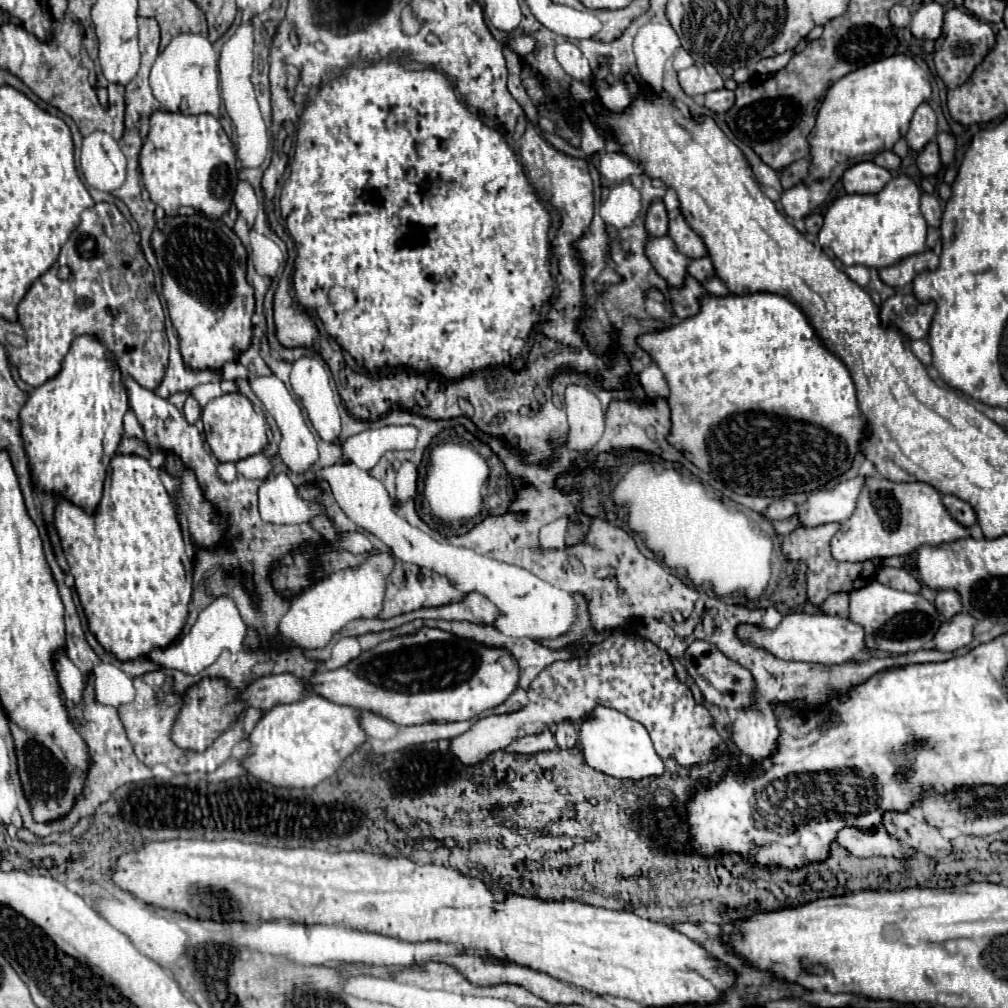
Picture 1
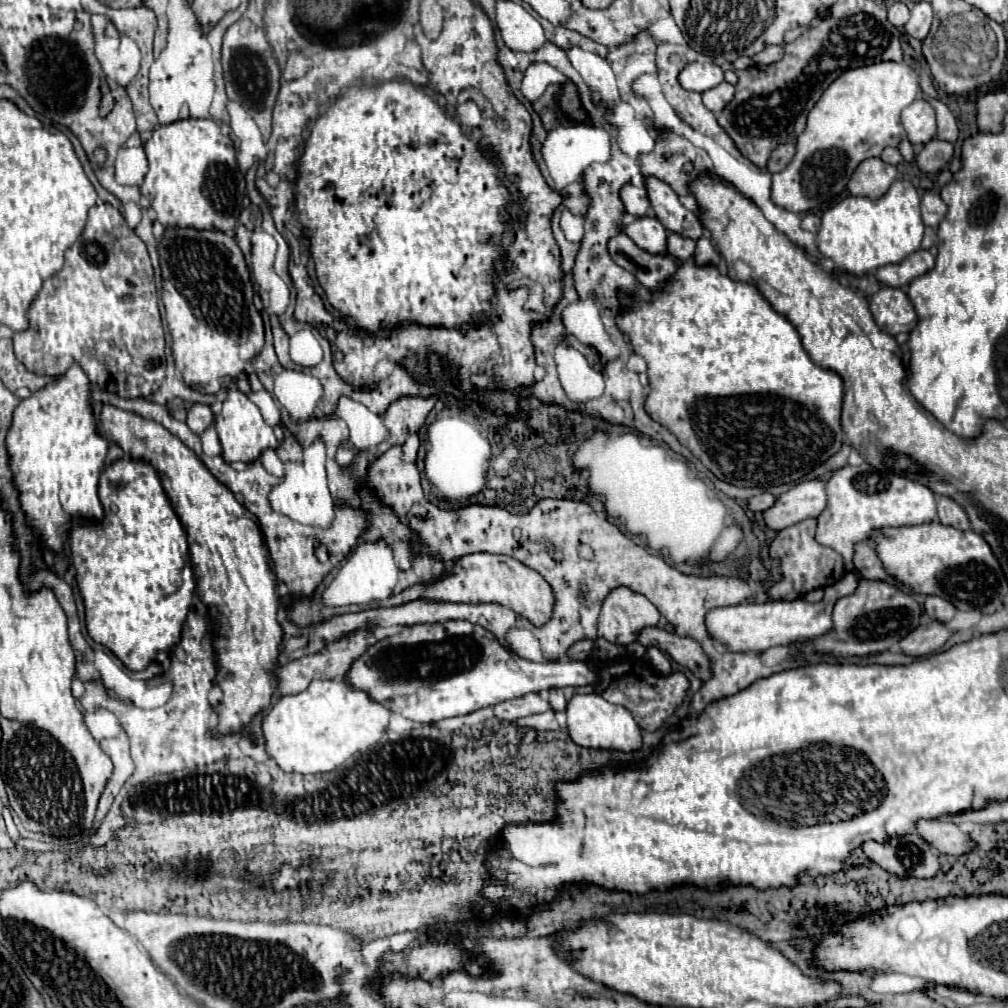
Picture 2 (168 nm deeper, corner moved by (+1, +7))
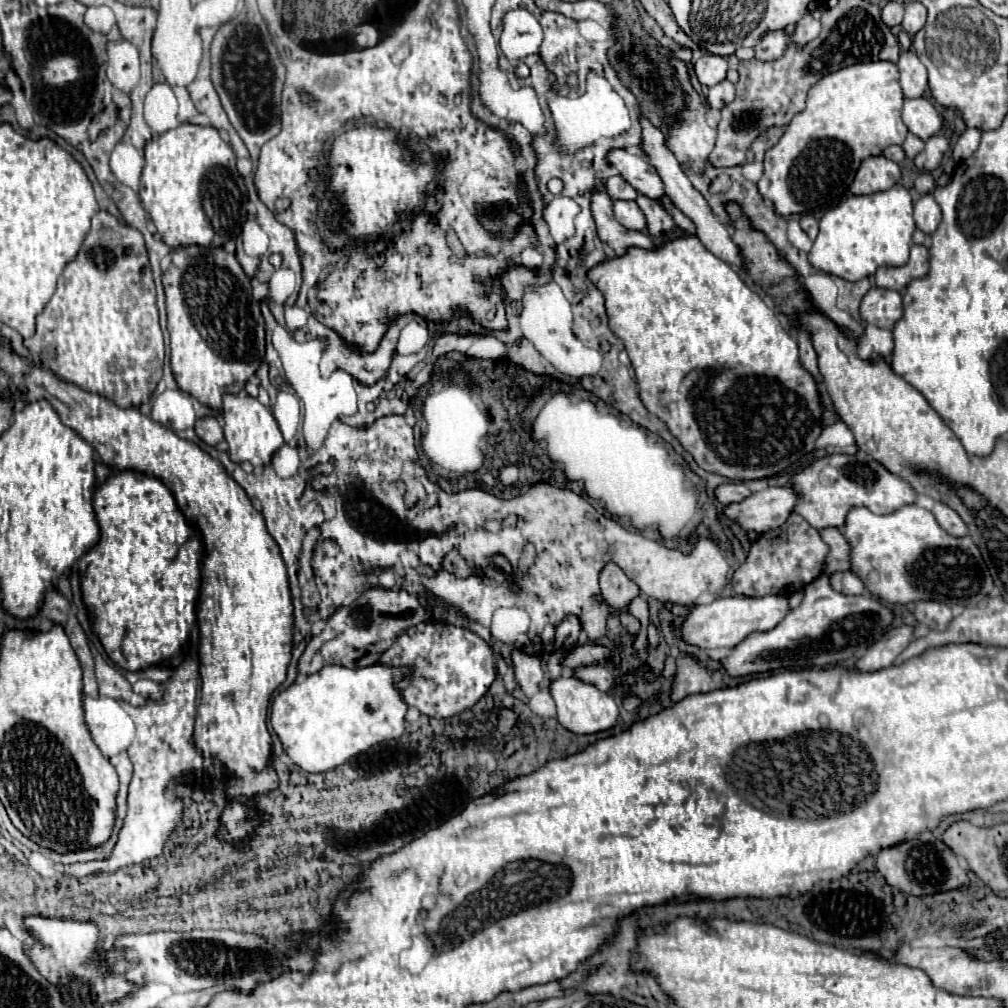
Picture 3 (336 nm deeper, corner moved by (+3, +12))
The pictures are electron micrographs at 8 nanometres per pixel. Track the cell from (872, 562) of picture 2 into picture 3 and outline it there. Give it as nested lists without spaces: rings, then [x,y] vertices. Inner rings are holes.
[[[825,528],[821,530],[821,538],[829,544],[831,552],[825,562],[825,574],[833,572],[845,572],[851,568],[851,546],[841,530],[837,528]]]

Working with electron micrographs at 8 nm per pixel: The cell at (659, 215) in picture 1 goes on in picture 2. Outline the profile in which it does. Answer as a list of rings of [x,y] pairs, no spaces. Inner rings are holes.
[[[631,183],[623,185],[619,191],[619,197],[625,205],[625,211],[635,215],[635,217],[645,217],[649,211],[649,199],[647,199],[647,191],[643,187],[635,187]]]

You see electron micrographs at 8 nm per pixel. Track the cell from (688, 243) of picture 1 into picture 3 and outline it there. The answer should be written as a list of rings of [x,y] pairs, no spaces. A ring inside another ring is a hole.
[[[611,150],[609,152],[609,162],[613,168],[621,172],[621,176],[639,192],[645,194],[647,198],[653,198],[661,202],[665,196],[665,186],[663,180],[659,178],[657,170],[649,166],[649,162],[641,156],[633,156],[627,150]]]

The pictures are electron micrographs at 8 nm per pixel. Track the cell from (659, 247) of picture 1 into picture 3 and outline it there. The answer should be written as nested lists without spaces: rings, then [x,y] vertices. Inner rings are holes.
[[[615,200],[613,202],[613,212],[615,218],[629,230],[643,230],[647,226],[645,214],[637,206],[637,202],[625,202],[625,200]]]

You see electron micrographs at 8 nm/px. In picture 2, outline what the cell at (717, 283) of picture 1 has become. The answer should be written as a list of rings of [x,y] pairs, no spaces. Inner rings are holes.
[[[699,237],[695,243],[697,243],[697,247],[695,247],[695,261],[699,265],[707,265],[707,263],[717,265],[719,257],[717,257],[717,251],[715,251],[713,243],[707,237]]]

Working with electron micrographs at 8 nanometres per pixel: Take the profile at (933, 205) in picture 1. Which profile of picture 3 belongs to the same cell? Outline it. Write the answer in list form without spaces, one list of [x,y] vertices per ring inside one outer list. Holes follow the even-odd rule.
[[[923,194],[915,204],[915,224],[925,234],[933,234],[937,224],[941,222],[941,208],[937,206],[935,198],[931,194]]]

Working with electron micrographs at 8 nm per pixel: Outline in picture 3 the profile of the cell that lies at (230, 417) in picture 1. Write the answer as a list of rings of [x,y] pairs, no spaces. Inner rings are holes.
[[[225,394],[223,396],[223,434],[229,444],[229,458],[233,462],[251,462],[253,466],[265,466],[271,462],[275,450],[283,444],[281,430],[271,414],[257,398],[247,394]]]

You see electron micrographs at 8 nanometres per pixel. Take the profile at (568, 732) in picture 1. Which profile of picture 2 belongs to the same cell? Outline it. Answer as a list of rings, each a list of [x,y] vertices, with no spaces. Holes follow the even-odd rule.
[[[549,689],[549,695],[547,695],[547,701],[551,705],[553,711],[565,711],[567,707],[567,699],[565,699],[565,689]]]

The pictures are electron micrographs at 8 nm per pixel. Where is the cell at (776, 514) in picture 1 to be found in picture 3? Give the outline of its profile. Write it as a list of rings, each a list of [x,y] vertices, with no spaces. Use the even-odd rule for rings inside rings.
[[[723,484],[715,490],[715,494],[721,504],[731,504],[731,502],[743,502],[753,494],[753,490],[747,484]]]

